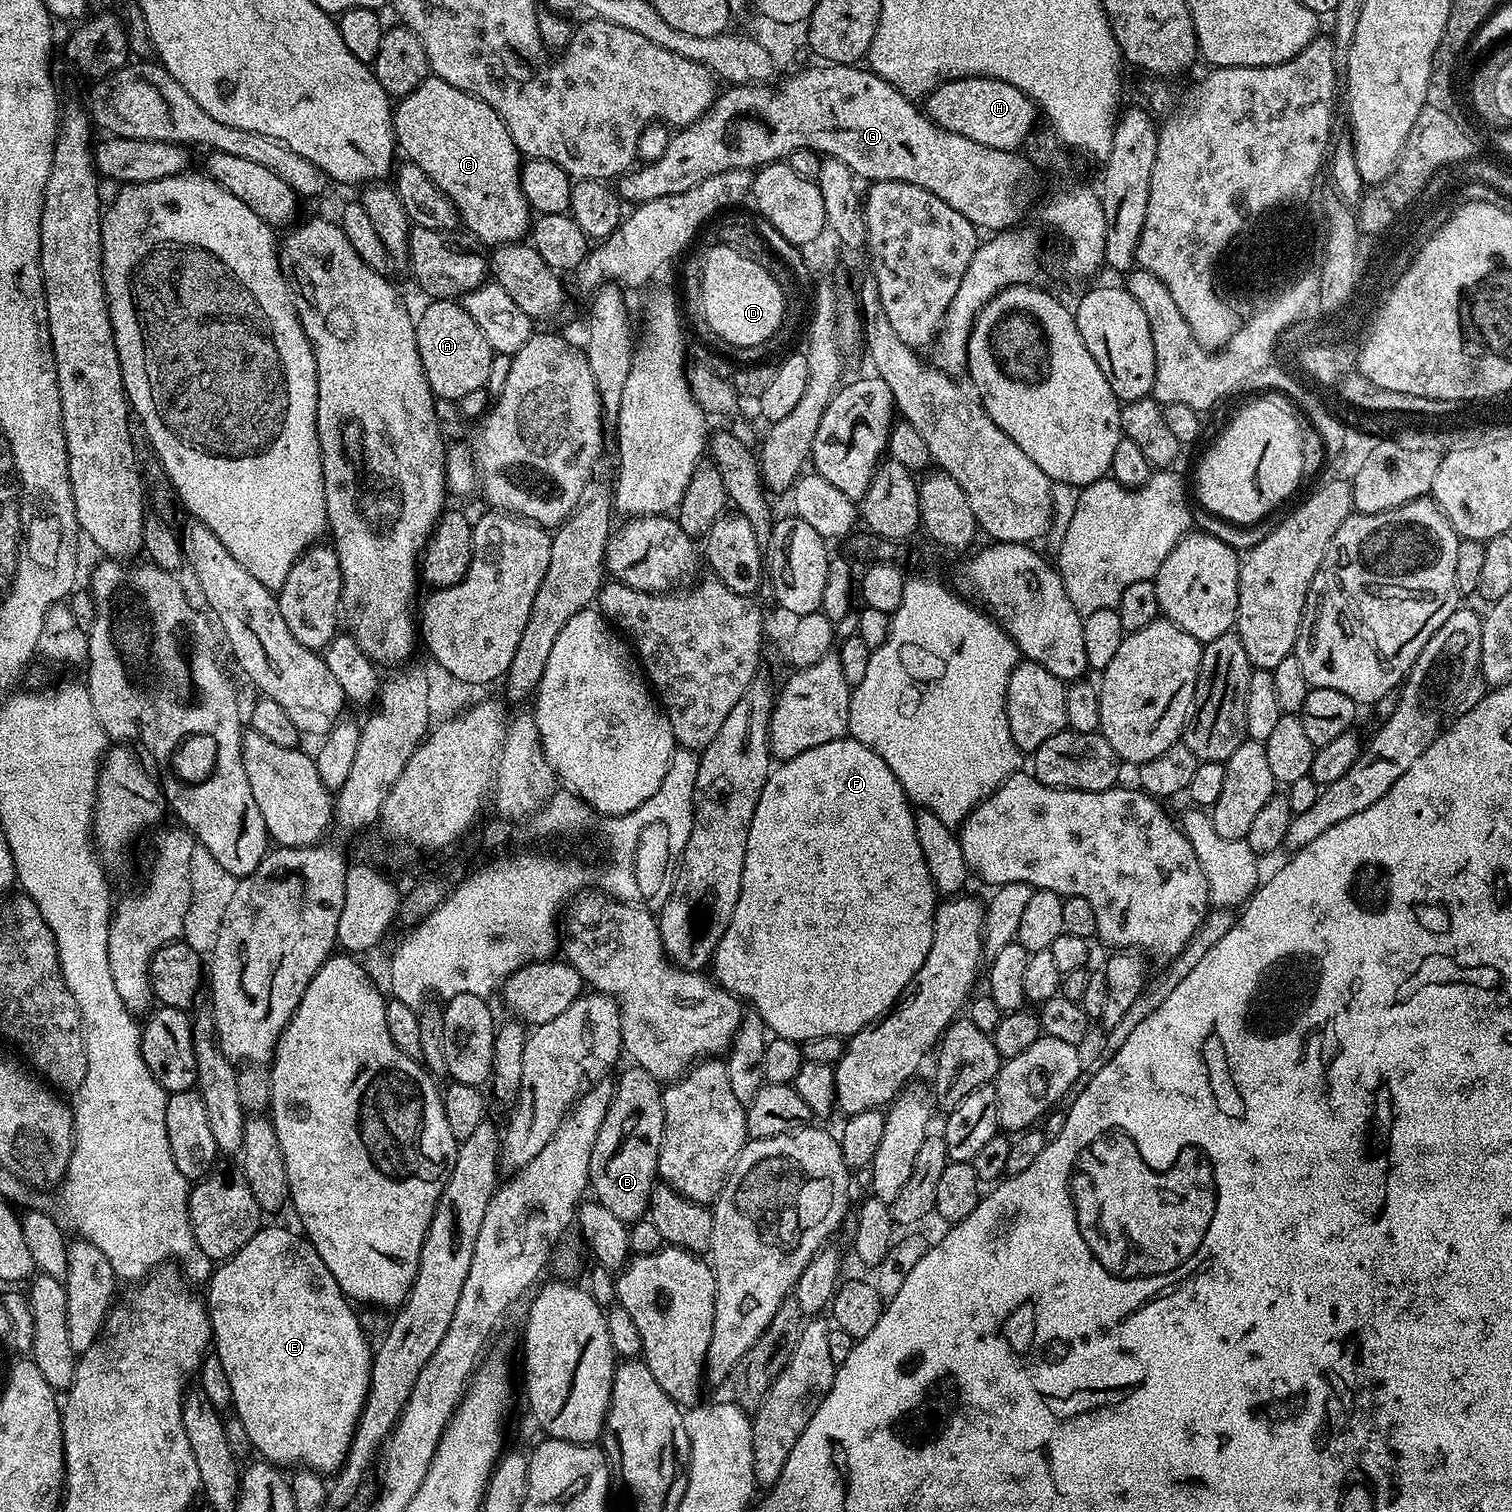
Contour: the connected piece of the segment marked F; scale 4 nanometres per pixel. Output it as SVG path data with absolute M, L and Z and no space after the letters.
M851 738L823 742L796 757L777 763L769 771L768 781L766 786L762 786L762 794L750 822L746 838L746 862L742 866L740 877L742 886L738 902L726 926L726 934L722 934L716 951L712 954L711 975L715 983L733 996L744 1002L749 1000L752 1003L751 1011L761 1016L765 1029L773 1037L781 1036L797 1042L823 1036L852 1037L870 1022L880 1019L895 1005L902 990L906 990L910 978L918 974L918 966L926 962L926 954L930 954L938 893L932 885L924 851L918 842L914 808L898 778L894 778L894 770L890 770L890 766L886 766L886 762L882 762L882 758L878 758L878 754L874 754L874 750L870 750L862 742Z

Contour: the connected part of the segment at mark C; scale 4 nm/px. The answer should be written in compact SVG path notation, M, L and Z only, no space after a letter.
M429 75L413 92L399 97L392 114L392 129L396 132L399 151L403 155L405 152L404 156L421 167L434 186L452 200L463 227L468 227L481 240L481 245L515 244L529 235L534 213L526 202L526 194L522 194L522 157L514 138L510 138L510 130L506 130L502 118L486 102Z

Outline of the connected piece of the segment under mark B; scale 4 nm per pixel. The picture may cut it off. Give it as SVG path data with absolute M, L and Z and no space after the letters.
M628 1066L628 1069L621 1074L620 1081L615 1081L612 1089L612 1101L606 1110L606 1118L602 1118L602 1126L598 1126L598 1138L594 1138L594 1150L590 1150L588 1182L591 1195L602 1206L606 1206L606 1210L610 1210L610 1214L614 1214L614 1218L625 1222L645 1219L652 1203L652 1189L658 1184L656 1167L663 1133L664 1097L661 1081L646 1074L646 1070Z

